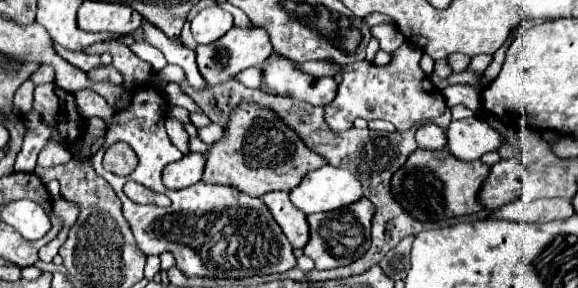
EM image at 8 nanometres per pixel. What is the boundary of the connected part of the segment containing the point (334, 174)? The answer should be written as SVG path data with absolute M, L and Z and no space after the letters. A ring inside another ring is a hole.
M325 165L305 175L301 185L291 191L291 201L305 215L347 207L363 197L361 181L349 169Z

